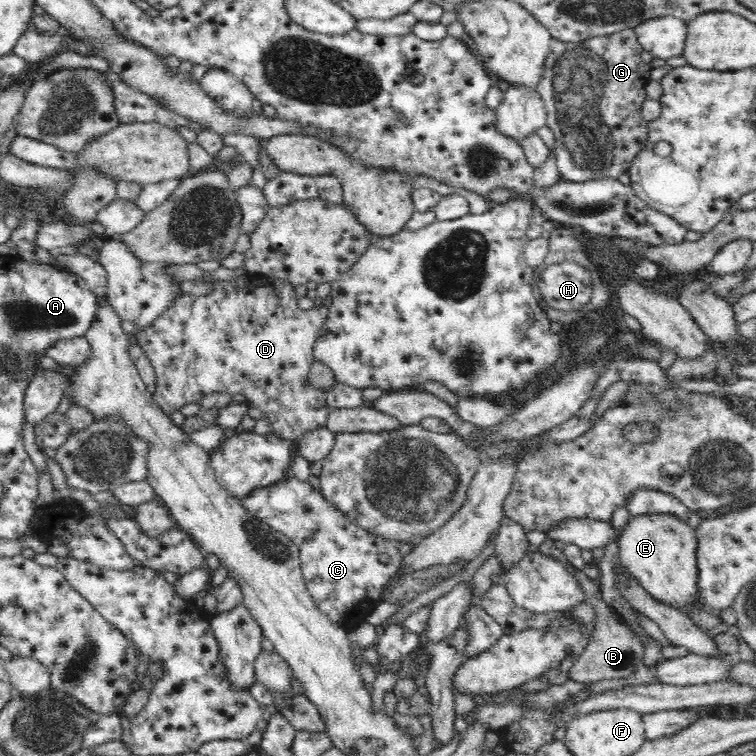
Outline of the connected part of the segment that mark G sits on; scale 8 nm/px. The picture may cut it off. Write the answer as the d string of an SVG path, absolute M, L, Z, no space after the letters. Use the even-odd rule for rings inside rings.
M624 29L608 36L596 36L579 43L565 43L552 39L541 68L537 92L544 102L547 122L556 138L556 162L562 177L569 181L617 179L627 172L640 152L645 150L648 122L642 117L646 99L644 86L650 79L653 67L640 58L640 46L633 29Z

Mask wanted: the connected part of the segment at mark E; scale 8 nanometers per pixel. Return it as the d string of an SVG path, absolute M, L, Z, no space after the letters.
M642 514L642 516L630 517L619 534L618 544L622 567L649 596L682 613L685 613L686 608L695 608L700 604L700 570L695 529L671 514Z

